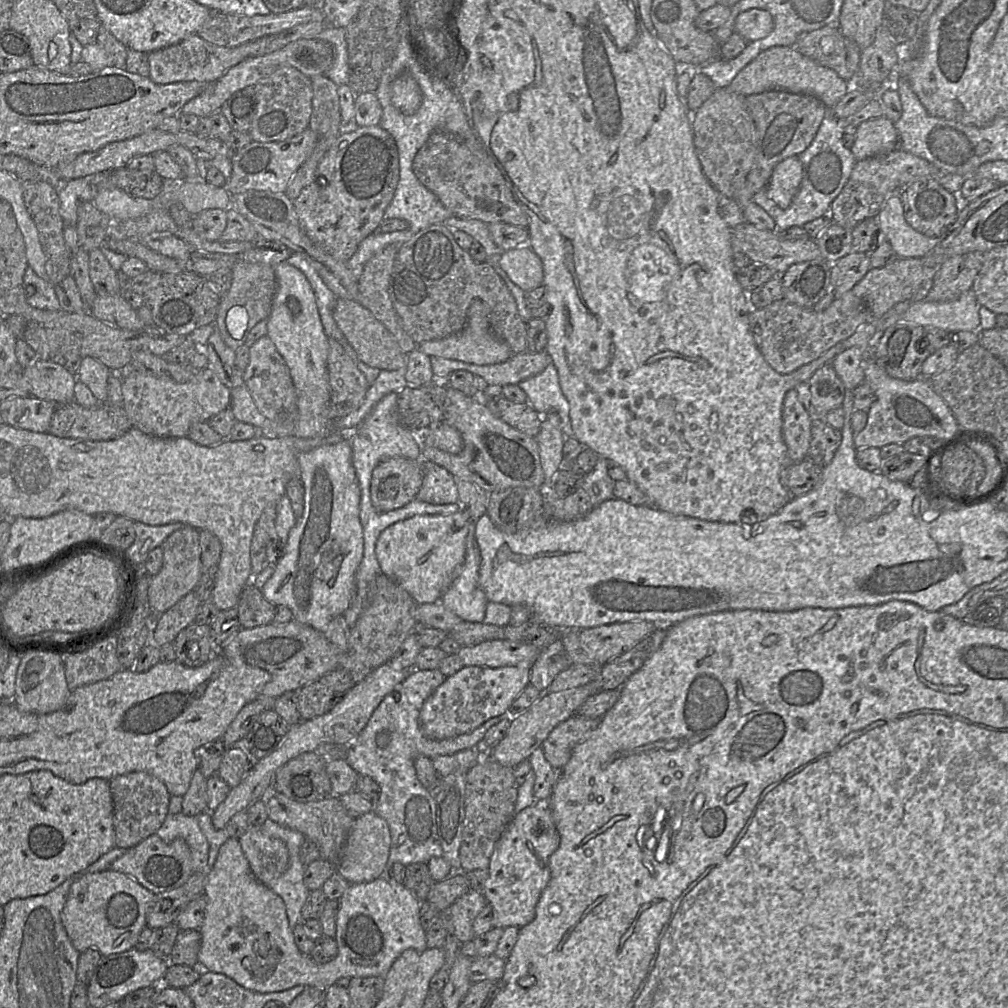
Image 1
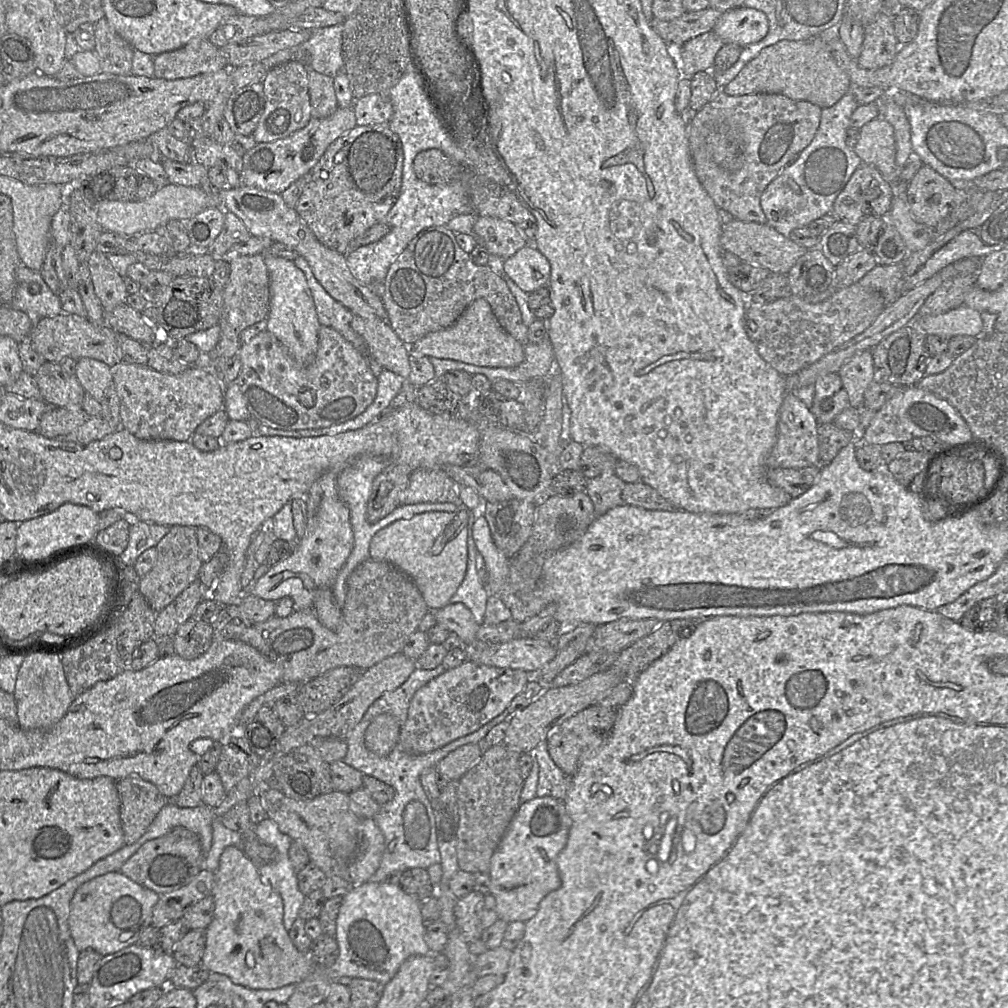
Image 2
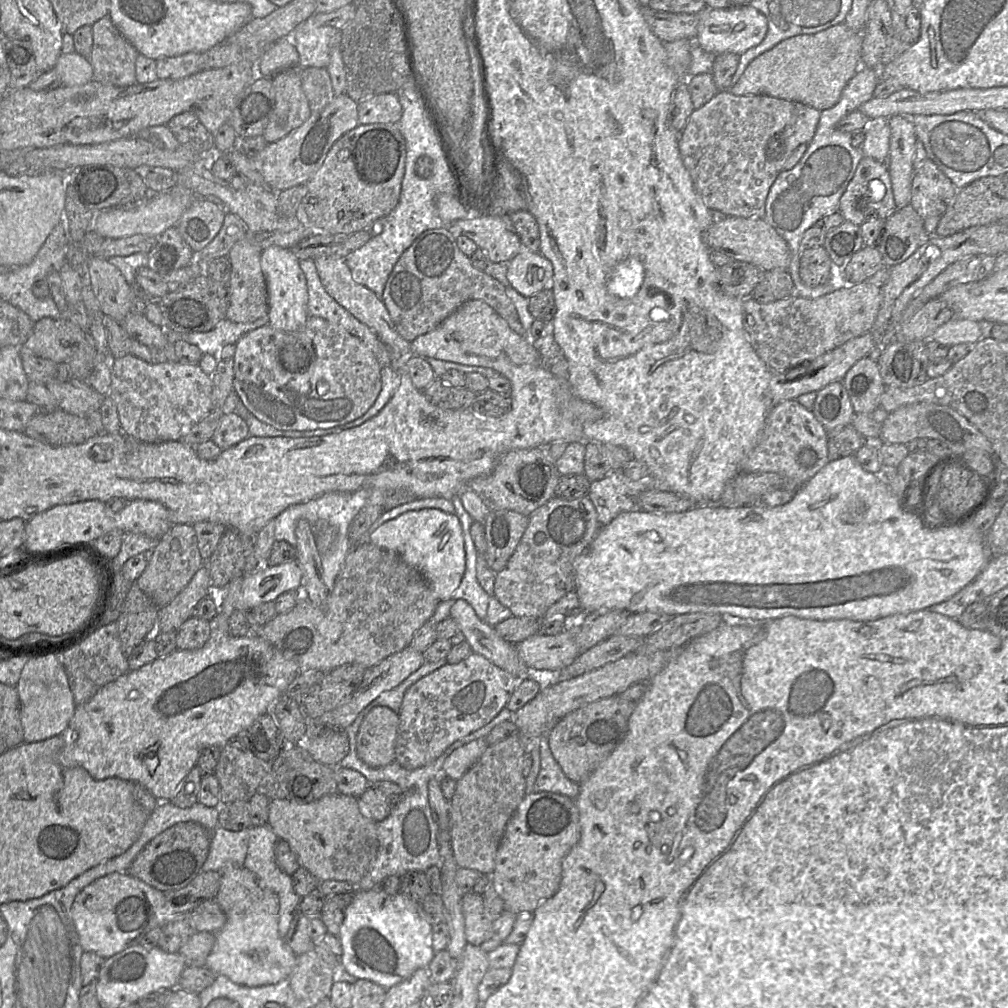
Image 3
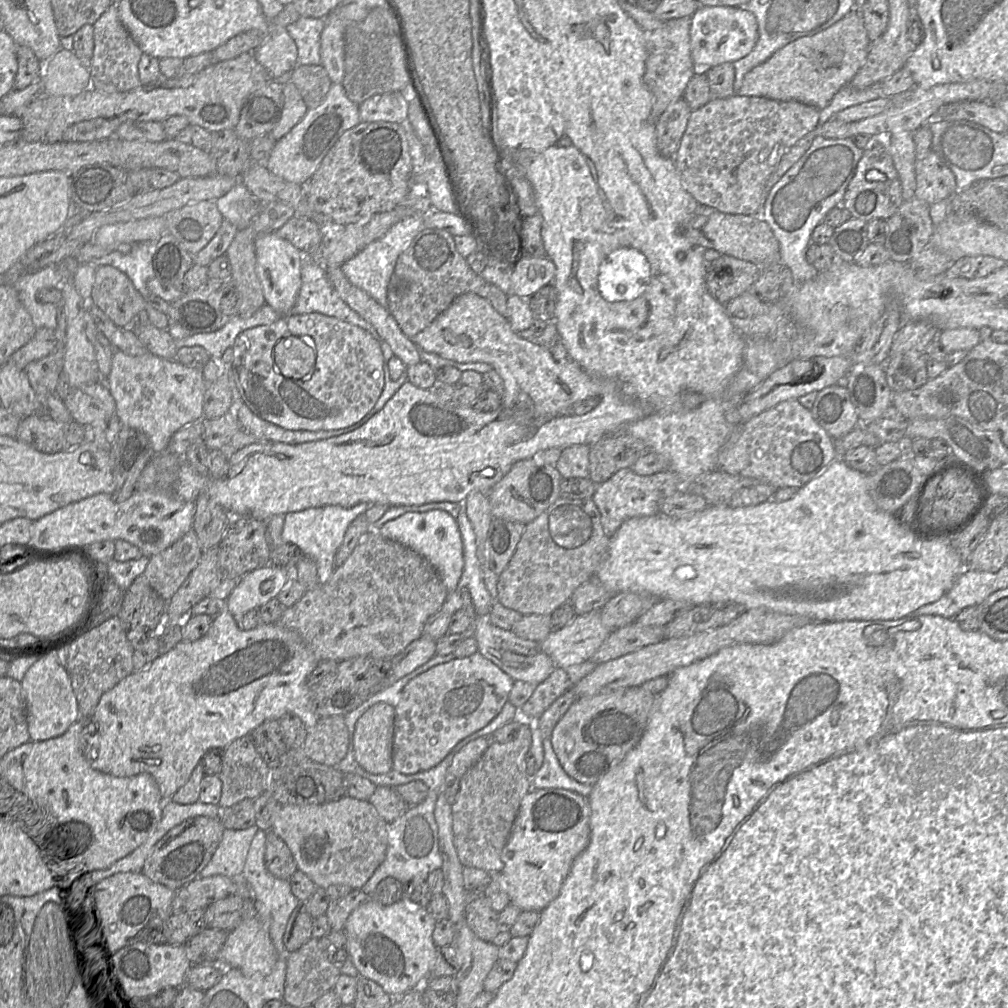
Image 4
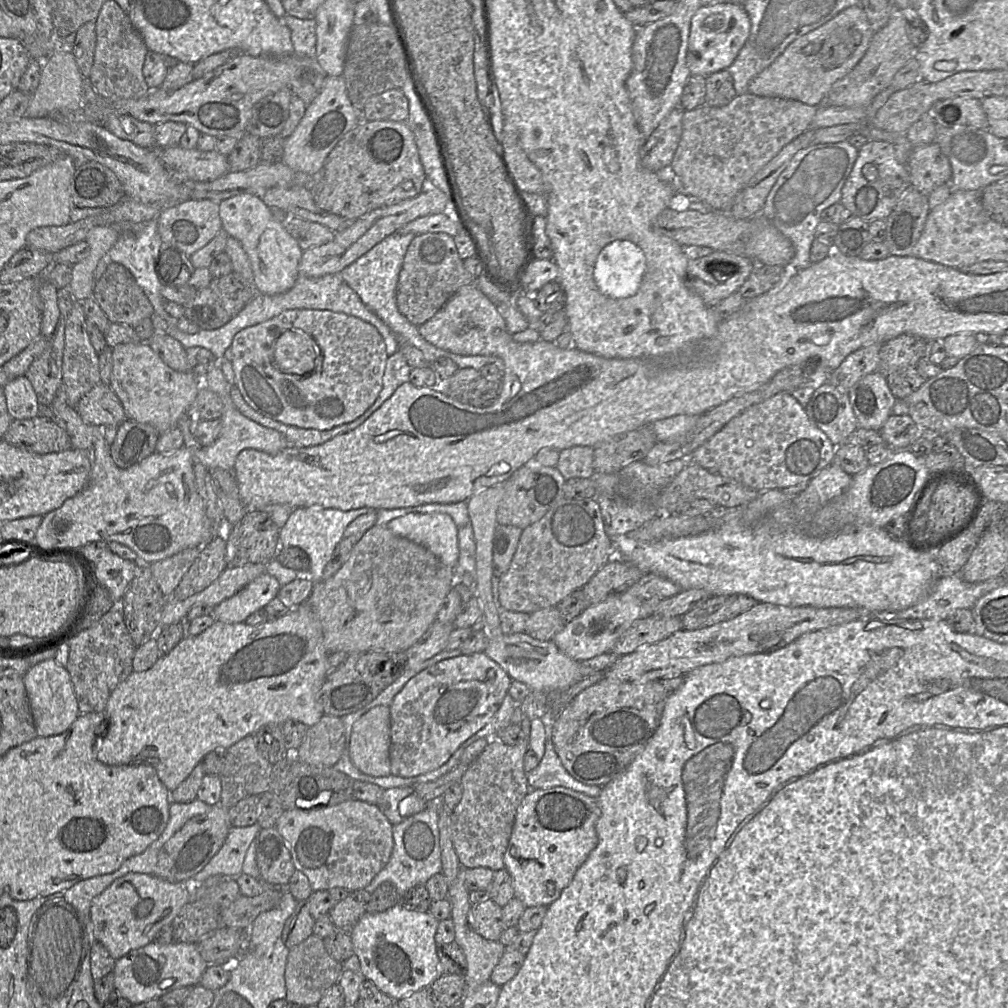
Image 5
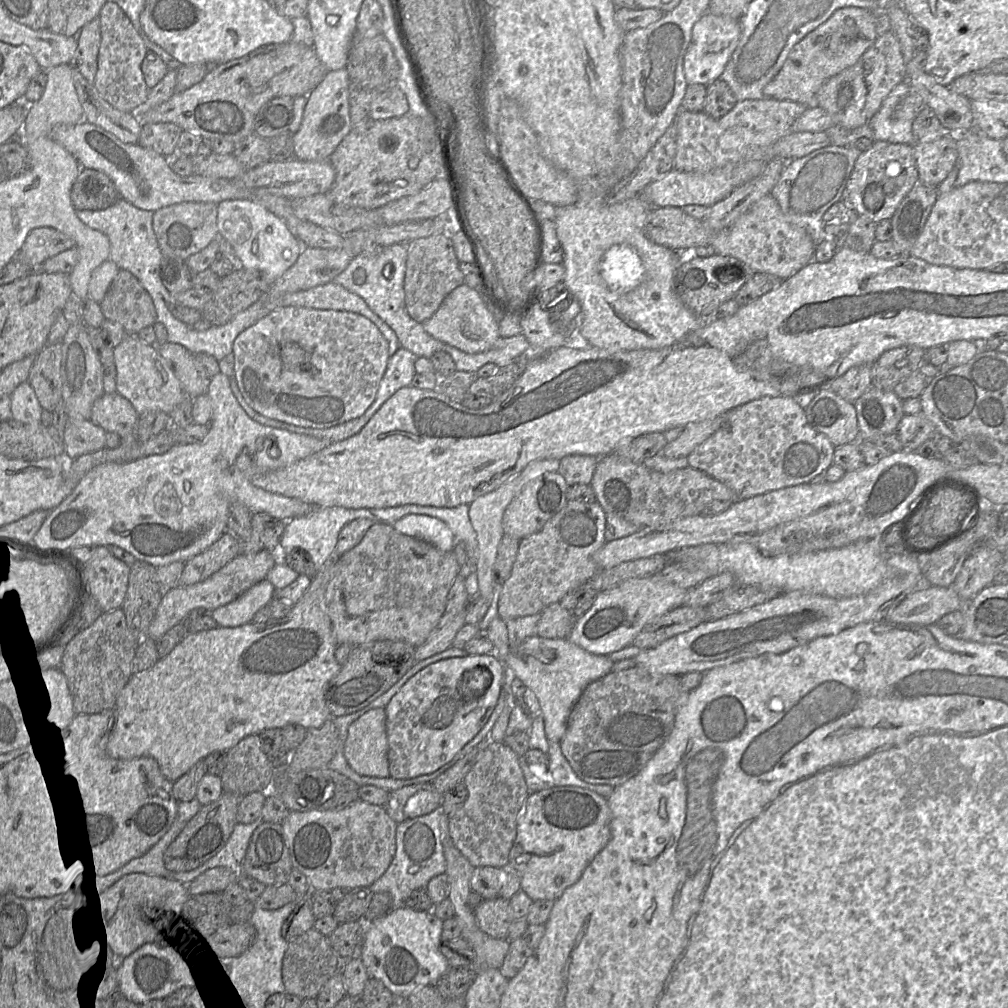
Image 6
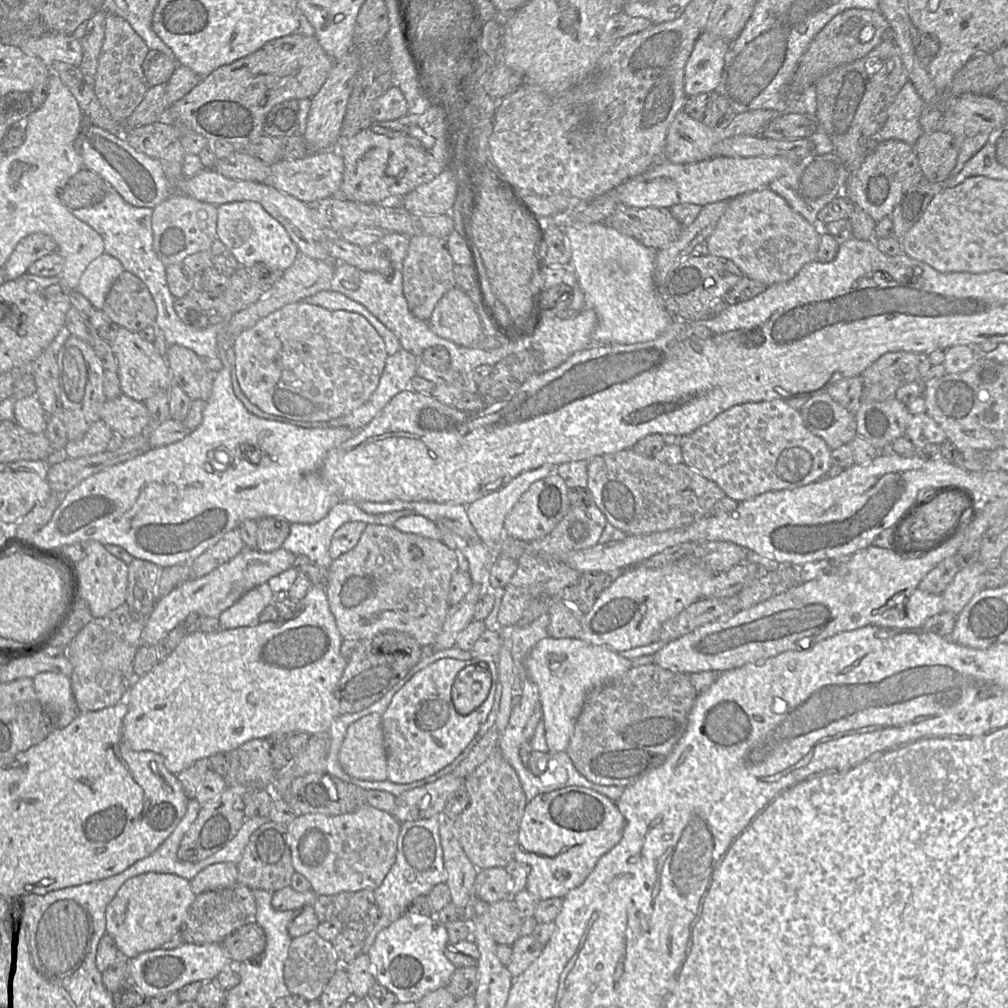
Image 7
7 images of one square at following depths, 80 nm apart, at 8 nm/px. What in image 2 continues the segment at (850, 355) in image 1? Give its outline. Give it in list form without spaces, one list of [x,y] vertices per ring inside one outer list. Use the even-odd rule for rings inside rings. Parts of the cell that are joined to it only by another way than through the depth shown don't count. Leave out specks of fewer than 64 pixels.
[[[871,351],[855,354],[842,365],[837,374],[848,394],[850,407],[864,408],[864,393],[877,378]]]

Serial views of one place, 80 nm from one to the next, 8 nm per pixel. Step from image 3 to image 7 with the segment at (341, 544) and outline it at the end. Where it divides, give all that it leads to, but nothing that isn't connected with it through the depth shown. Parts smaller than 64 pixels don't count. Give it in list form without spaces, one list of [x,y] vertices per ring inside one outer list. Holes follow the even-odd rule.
[[[340,501],[334,505],[327,515],[320,521],[314,524],[300,524],[291,523],[290,531],[287,538],[282,544],[282,548],[289,551],[296,556],[306,555],[309,558],[315,560],[318,564],[321,564],[329,568],[330,561],[329,558],[329,548],[331,544],[332,537],[334,533],[345,523],[359,521],[368,524],[379,524],[393,526],[394,523],[401,517],[410,515],[411,512],[408,510],[402,510],[397,512],[385,513],[385,514],[368,514],[364,512],[360,506],[356,503]]]

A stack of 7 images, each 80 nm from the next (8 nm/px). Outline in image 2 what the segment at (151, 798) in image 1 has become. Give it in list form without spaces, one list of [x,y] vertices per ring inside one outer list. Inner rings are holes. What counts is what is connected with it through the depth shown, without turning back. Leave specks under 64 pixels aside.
[[[140,777],[116,780],[124,844],[135,843],[167,804],[167,798],[151,782]]]

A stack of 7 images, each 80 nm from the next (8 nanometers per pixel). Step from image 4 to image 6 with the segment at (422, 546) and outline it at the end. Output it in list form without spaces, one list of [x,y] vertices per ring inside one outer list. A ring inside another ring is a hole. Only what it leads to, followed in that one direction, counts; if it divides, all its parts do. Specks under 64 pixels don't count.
[[[407,515],[392,527],[406,536],[428,542],[444,552],[453,551],[456,540],[450,528],[440,519],[425,515]]]

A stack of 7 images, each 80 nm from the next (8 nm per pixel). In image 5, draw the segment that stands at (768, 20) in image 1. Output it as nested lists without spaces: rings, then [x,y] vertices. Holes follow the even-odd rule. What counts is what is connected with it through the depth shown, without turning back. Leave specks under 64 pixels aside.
[[[711,4],[700,7],[691,19],[686,64],[691,76],[708,77],[727,69],[750,34],[751,23],[742,5]]]

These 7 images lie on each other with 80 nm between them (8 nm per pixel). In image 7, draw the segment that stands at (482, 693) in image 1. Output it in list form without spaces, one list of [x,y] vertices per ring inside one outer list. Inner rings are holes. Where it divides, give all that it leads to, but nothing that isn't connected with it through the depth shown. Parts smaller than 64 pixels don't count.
[[[453,658],[440,659],[415,674],[392,698],[382,715],[384,747],[388,780],[397,784],[406,784],[429,777],[449,765],[474,738],[480,726],[486,721],[492,709],[498,683],[498,668],[494,658],[471,658],[457,660]],[[468,666],[482,668],[488,666],[491,671],[492,688],[486,700],[471,713],[459,714],[452,701],[452,685],[457,674]]]

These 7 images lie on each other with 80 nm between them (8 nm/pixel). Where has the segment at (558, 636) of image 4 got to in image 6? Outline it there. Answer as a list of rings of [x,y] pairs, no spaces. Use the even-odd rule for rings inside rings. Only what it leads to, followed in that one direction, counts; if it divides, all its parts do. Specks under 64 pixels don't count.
[[[661,574],[628,579],[602,591],[593,605],[576,622],[567,639],[594,655],[607,655],[632,645],[641,630],[650,622],[683,606],[688,589],[667,580]]]

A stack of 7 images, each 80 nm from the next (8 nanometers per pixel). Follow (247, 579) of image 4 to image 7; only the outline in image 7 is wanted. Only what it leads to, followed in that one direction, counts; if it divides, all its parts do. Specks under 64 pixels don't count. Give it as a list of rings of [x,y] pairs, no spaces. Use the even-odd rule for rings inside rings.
[[[262,583],[245,593],[218,617],[223,629],[254,626],[264,608],[276,598],[268,583]]]

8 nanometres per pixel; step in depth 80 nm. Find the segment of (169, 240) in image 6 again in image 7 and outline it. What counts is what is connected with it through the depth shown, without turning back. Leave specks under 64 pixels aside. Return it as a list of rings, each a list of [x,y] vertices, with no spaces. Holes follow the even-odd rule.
[[[173,193],[153,209],[153,249],[165,266],[182,263],[191,254],[208,250],[217,238],[216,205]]]

